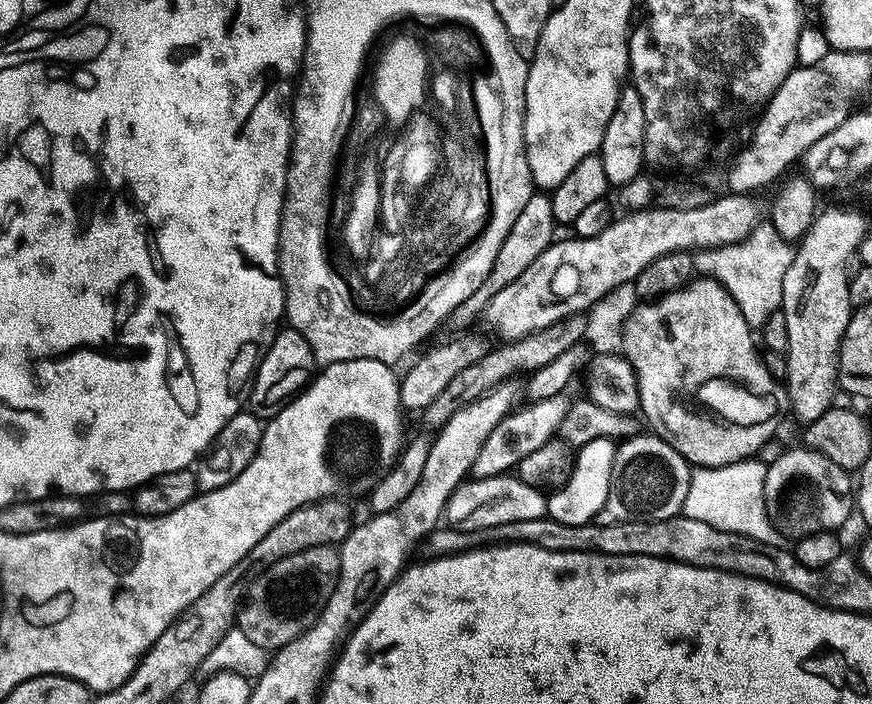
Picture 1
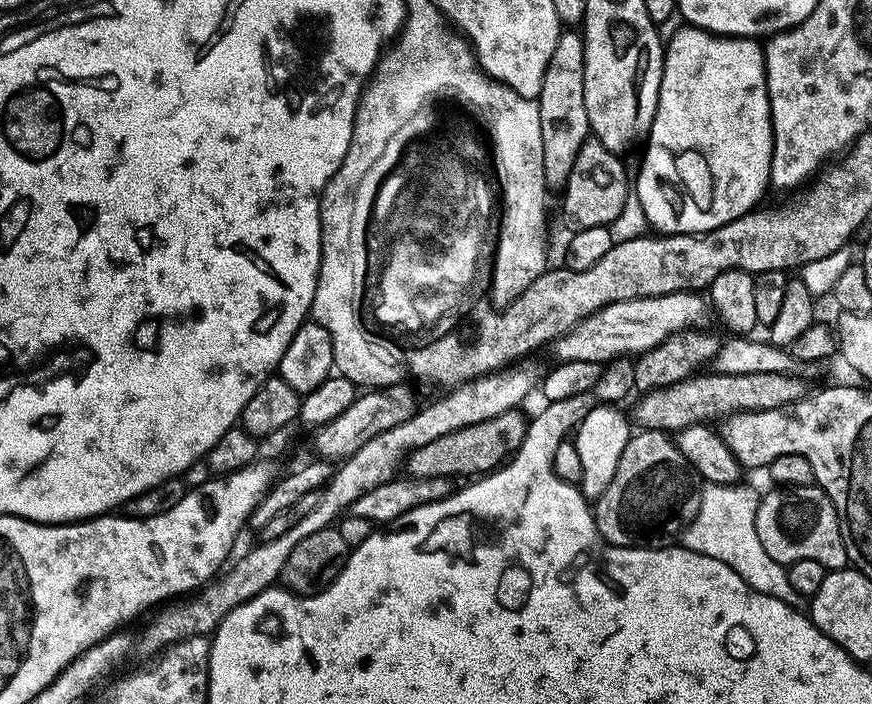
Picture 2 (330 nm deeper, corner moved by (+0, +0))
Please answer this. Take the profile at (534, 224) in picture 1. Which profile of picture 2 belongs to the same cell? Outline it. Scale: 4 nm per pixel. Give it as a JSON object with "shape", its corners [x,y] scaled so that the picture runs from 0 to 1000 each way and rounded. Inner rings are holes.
{"shape":[[[643,44],[640,65],[631,77],[617,138],[622,168],[622,236],[630,268],[642,270],[651,260],[663,213],[677,197],[670,138],[670,54],[664,44]]]}

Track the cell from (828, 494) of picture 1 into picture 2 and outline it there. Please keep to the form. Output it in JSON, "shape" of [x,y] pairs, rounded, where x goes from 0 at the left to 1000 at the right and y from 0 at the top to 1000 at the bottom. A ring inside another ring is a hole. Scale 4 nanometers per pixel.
{"shape":[[[925,688],[914,693],[884,695],[870,706],[867,719],[867,751],[874,777],[888,798],[900,804],[911,798],[928,795],[943,798],[951,810],[974,805],[970,776],[966,770],[963,737],[956,724],[956,713],[952,713],[948,702],[939,693]]]}

